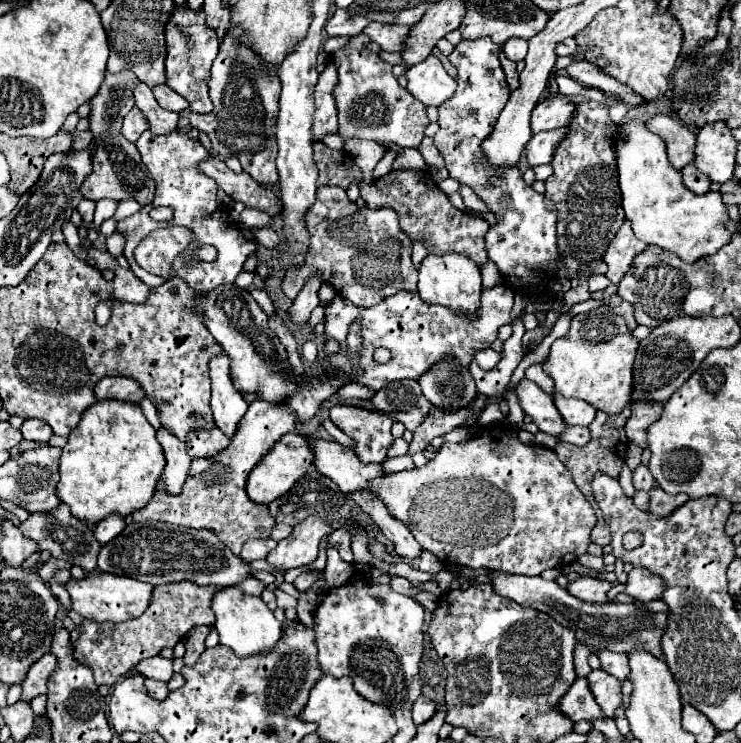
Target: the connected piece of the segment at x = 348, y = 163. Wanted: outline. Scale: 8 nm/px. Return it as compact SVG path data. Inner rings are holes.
M315 141L313 149L319 174L317 186L337 185L347 189L349 183L359 183L363 179L361 169L345 151L329 149L321 141Z

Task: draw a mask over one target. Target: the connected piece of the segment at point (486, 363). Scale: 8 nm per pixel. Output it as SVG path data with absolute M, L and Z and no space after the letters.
M493 349L475 351L475 357L473 357L473 361L475 361L481 369L485 369L485 371L493 369L493 367L497 365L497 361L499 361L499 359L501 359L501 355L499 355L499 353L495 353Z

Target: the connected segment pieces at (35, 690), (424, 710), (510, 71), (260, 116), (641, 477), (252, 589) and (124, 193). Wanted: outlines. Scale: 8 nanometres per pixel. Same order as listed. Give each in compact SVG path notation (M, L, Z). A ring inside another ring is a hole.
M45 653L33 667L29 667L29 675L23 679L23 695L21 699L33 699L41 693L47 693L47 679L57 667L57 659L51 653Z
M419 695L419 699L413 703L413 709L411 711L413 711L415 725L423 725L423 723L427 723L427 719L433 717L433 713L437 709L435 709L435 703L431 699L427 699L425 695Z
M501 53L501 67L503 67L503 71L505 71L505 77L507 77L507 83L509 83L509 89L513 91L513 89L517 89L519 87L519 75L517 75L517 69L515 69L515 63L513 61L509 61L503 53Z
M233 25L227 29L221 41L219 55L211 67L209 79L209 97L215 105L213 111L207 115L199 115L191 109L185 109L179 113L179 117L187 117L191 121L191 127L197 127L199 131L209 135L213 155L217 155L219 159L237 157L243 165L243 171L247 171L257 183L273 185L279 179L275 167L275 129L279 115L281 81L277 73L241 41L243 33L245 31L241 27Z
M639 465L633 473L633 485L635 489L641 489L641 491L649 491L653 485L655 485L655 479L651 475L651 471L647 471L645 465Z
M253 577L243 579L243 581L239 583L239 587L241 587L241 591L247 591L247 595L261 595L261 591L265 589L265 585L263 585L261 581L253 579Z
M121 71L117 75L107 73L99 93L91 99L89 117L91 117L91 131L93 131L97 149L93 153L93 173L81 185L81 193L85 199L93 199L93 201L135 199L139 205L147 205L153 201L155 183L153 183L147 167L141 163L137 147L133 143L129 143L125 137L121 137L123 117L135 105L135 101L133 101L135 83L137 83L137 77L131 71Z

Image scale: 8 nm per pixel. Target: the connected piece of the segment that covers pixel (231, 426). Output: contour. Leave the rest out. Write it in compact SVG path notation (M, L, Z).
M225 351L217 353L209 359L209 373L211 373L211 409L217 427L225 431L225 435L233 437L239 419L245 415L249 403L233 389L231 379L231 361Z

